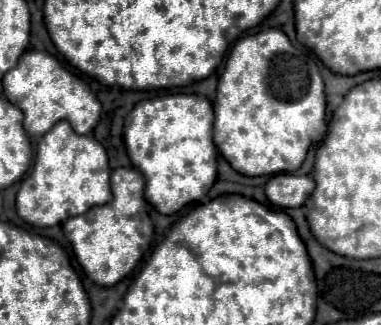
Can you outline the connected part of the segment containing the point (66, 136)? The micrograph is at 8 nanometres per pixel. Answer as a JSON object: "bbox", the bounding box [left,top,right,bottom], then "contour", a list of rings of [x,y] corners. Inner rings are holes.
{"bbox":[17,121,111,227],"contour":[[[59,121],[37,145],[33,171],[17,193],[17,213],[33,227],[53,227],[111,201],[109,159],[103,145],[89,135],[77,135],[67,121]]]}

